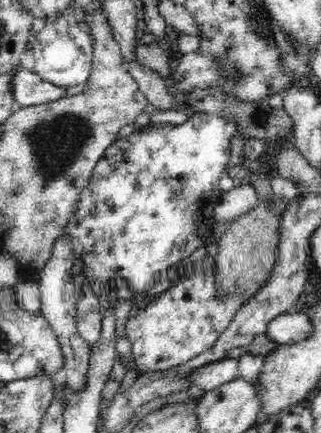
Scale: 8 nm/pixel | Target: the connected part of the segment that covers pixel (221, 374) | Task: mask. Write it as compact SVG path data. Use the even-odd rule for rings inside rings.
M226 358L210 362L192 372L191 385L198 386L205 392L219 388L223 384L239 379L238 359Z

